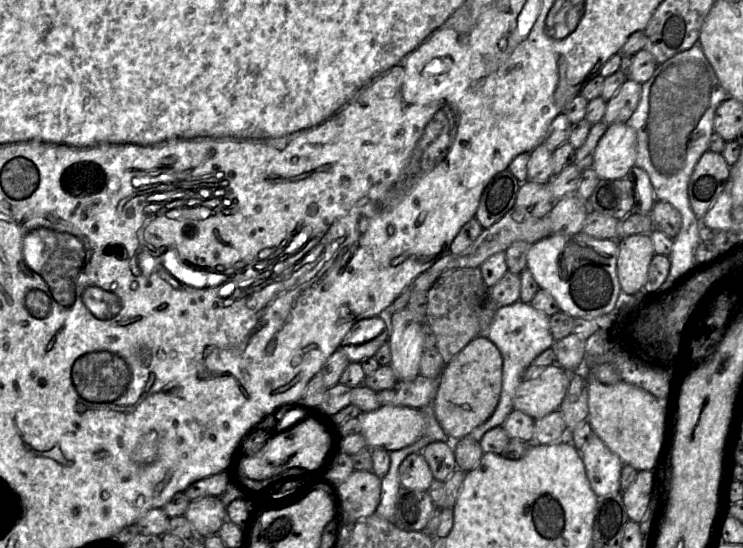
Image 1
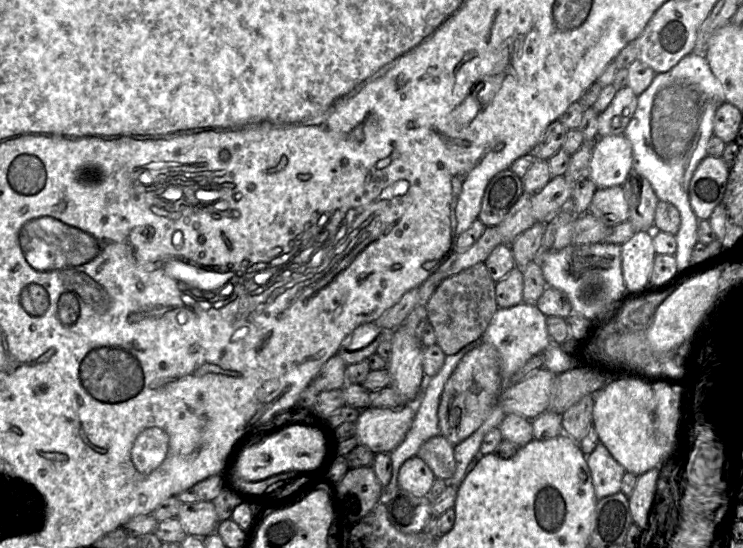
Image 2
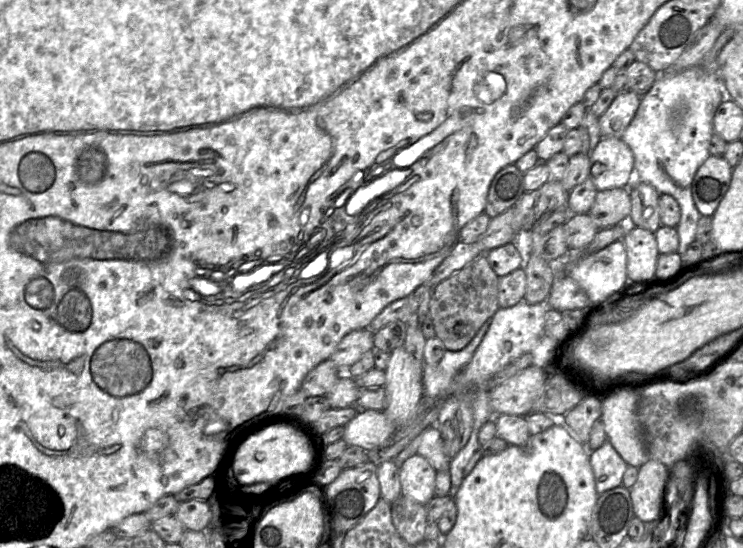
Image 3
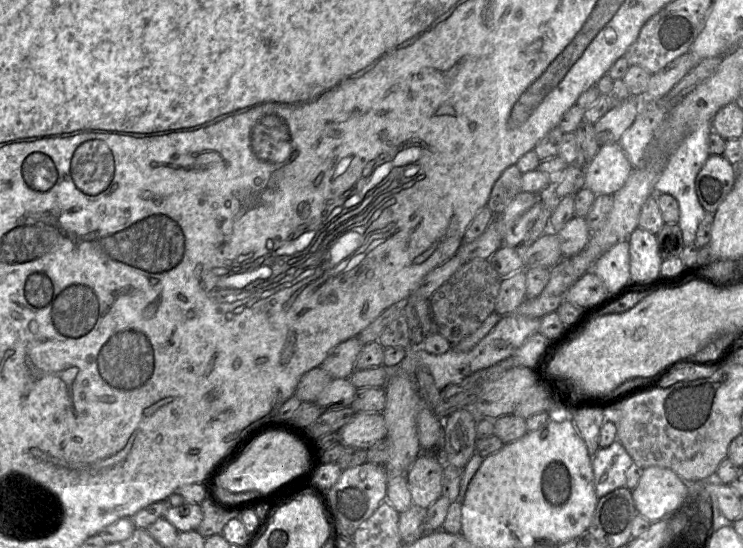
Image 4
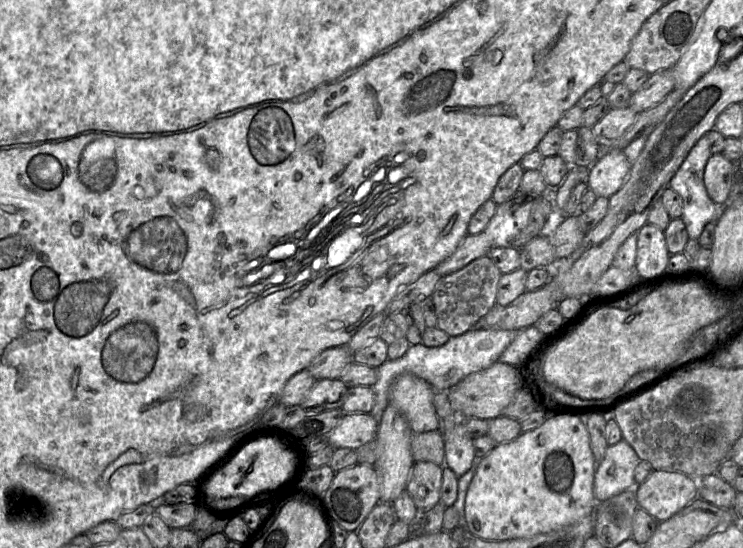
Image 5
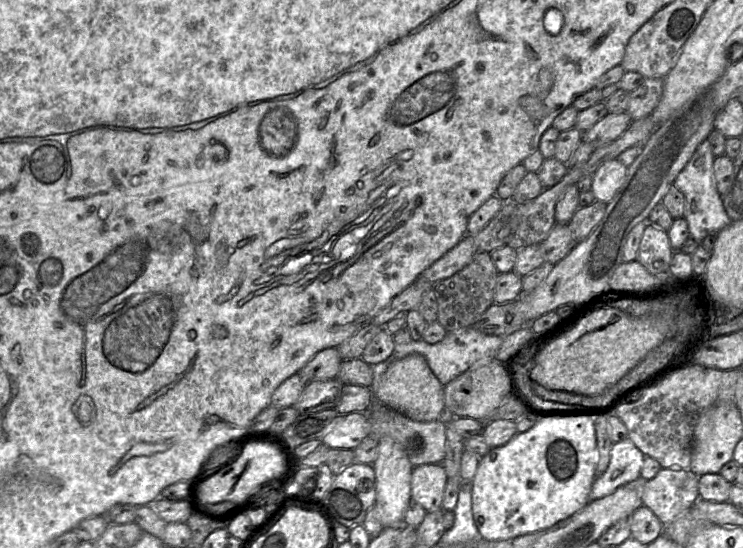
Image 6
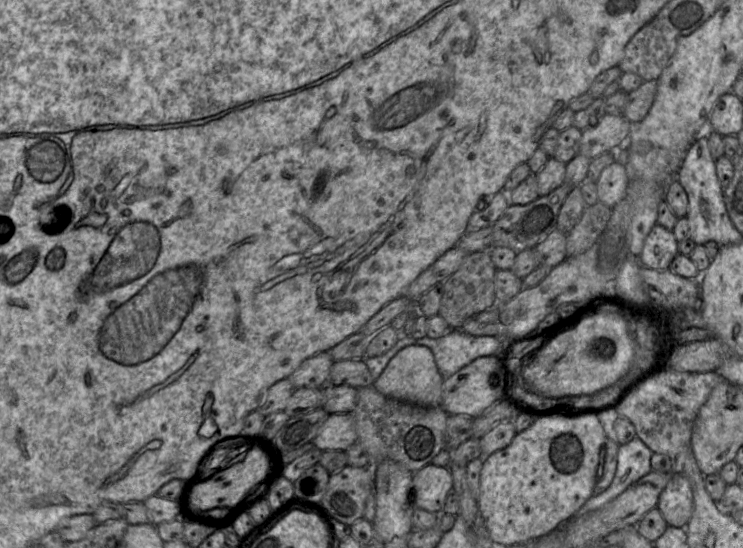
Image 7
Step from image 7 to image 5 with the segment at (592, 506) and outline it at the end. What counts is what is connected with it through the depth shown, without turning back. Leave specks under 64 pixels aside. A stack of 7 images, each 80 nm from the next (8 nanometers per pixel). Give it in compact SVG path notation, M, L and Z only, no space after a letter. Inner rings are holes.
M625 441L608 446L594 474L594 497L603 502L628 489L635 489L634 470L640 463L634 449Z

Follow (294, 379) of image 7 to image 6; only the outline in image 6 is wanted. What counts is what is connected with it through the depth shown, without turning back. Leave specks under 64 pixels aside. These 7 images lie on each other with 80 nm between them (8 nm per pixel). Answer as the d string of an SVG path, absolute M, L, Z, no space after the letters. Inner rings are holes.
M327 348L318 352L297 374L306 382L336 379L343 361L337 348Z

